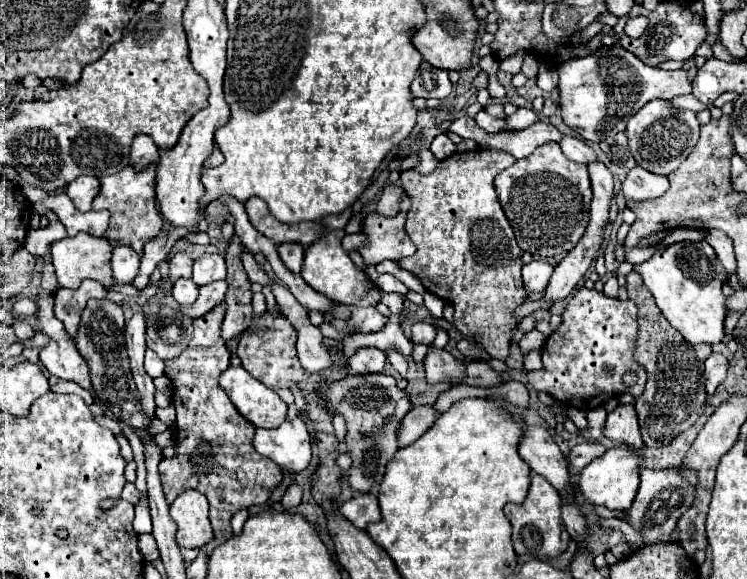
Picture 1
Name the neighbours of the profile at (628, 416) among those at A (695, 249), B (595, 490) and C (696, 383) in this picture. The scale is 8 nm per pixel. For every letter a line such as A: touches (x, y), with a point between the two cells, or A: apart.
A: apart
B: touches (631, 446)
C: touches (639, 426)

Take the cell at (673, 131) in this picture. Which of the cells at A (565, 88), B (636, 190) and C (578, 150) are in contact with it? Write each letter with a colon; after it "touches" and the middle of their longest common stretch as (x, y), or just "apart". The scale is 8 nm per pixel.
A: touches (642, 106)
B: touches (651, 172)
C: apart

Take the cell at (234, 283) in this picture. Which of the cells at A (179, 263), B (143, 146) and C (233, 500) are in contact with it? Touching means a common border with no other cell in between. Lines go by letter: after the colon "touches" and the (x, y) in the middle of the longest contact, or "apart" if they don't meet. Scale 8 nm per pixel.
A: apart
B: apart
C: touches (222, 322)

